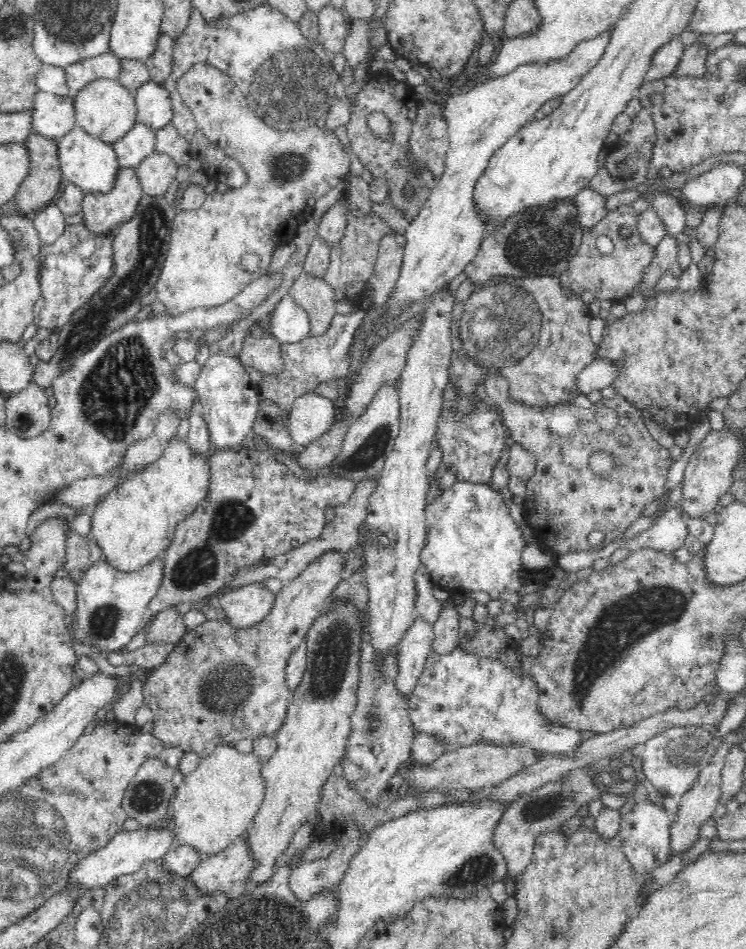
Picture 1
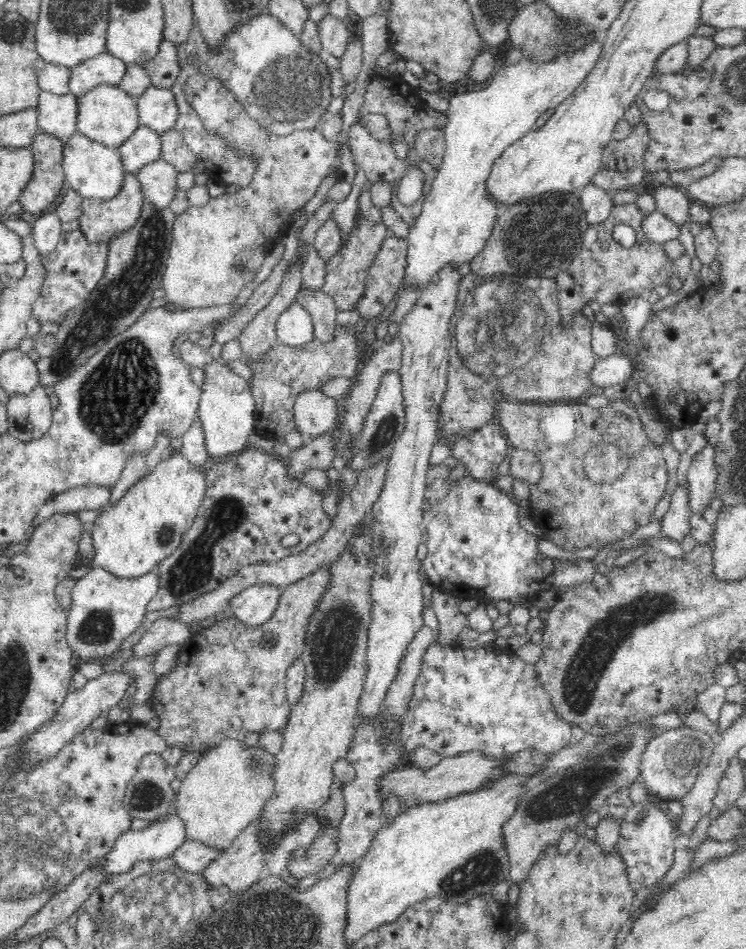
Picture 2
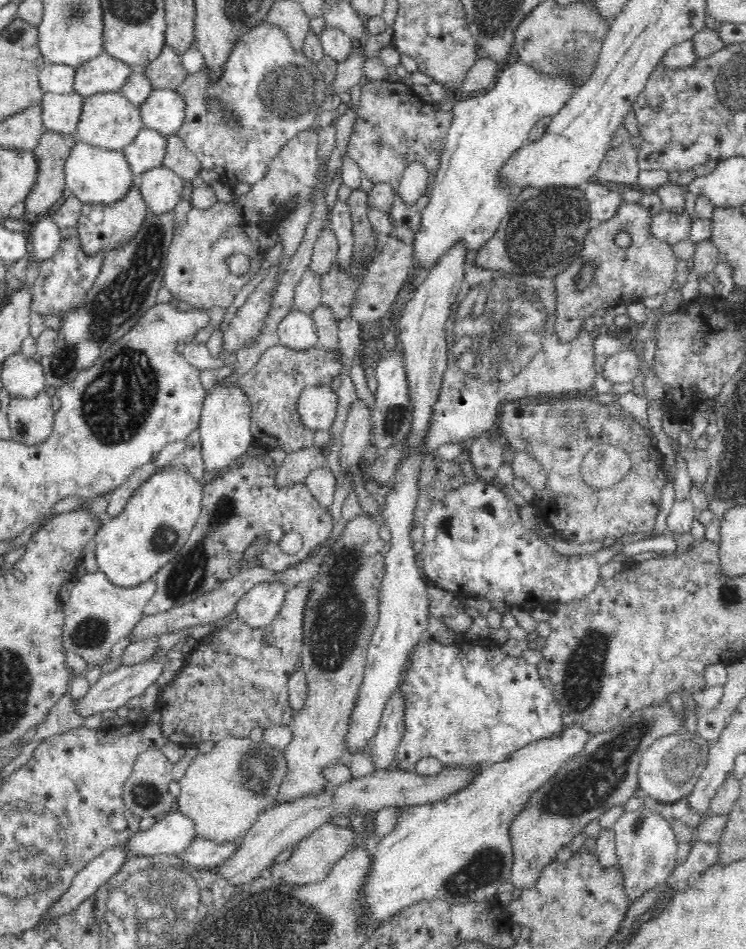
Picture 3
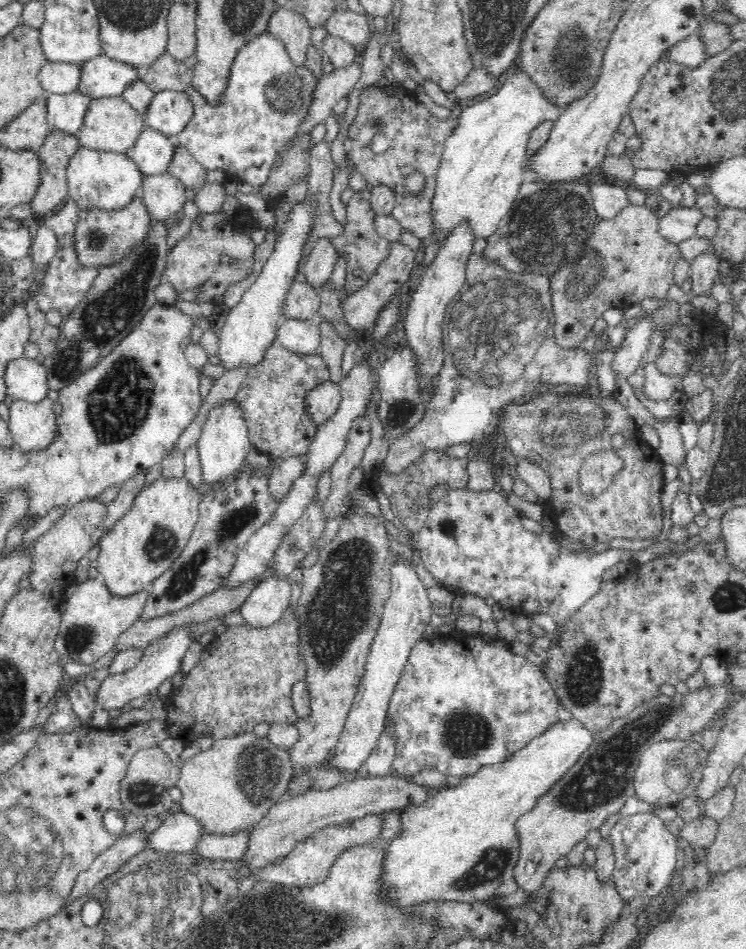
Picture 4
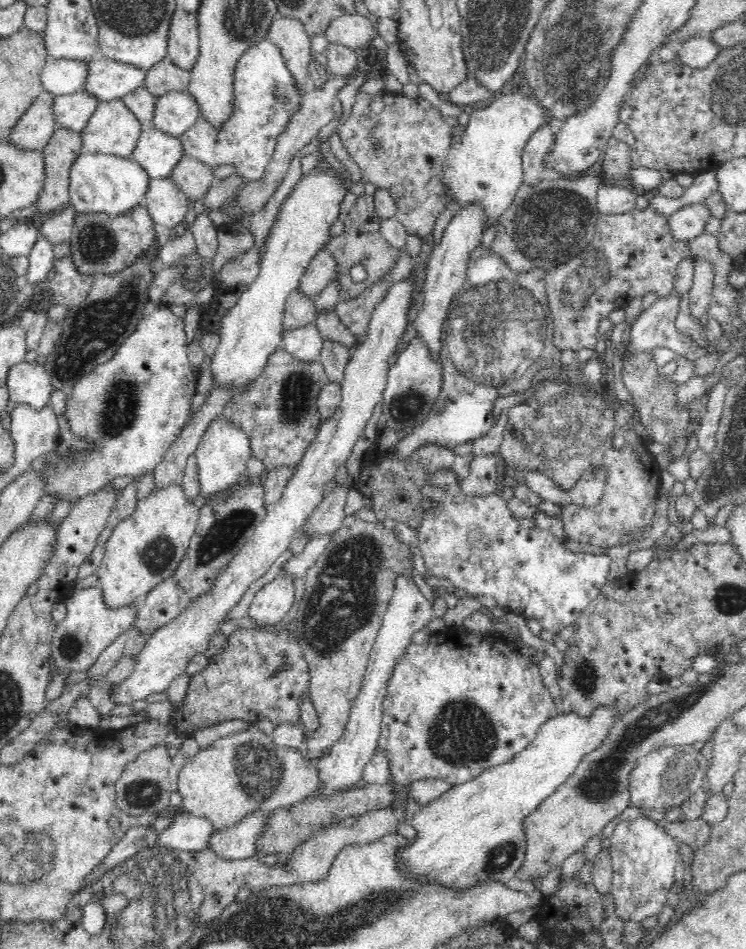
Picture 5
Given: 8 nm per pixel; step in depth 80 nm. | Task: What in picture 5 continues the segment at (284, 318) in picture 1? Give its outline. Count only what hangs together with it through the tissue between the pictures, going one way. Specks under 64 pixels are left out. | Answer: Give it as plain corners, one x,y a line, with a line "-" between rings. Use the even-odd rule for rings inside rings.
316,322
307,325
290,327
281,332
282,348
301,362
318,360
324,338

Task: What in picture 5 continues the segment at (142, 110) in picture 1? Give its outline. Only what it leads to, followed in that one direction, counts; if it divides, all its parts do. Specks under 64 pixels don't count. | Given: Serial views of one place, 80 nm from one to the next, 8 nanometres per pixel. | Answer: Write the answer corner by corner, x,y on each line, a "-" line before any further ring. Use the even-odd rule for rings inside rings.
166,92
156,99
149,127
178,138
198,120
199,110
199,104
189,92

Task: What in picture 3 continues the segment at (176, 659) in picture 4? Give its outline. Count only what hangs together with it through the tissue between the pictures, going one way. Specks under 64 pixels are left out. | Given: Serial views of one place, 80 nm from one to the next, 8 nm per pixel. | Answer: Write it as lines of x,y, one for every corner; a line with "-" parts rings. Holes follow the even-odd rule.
164,656
160,658
149,657
148,660
133,665
131,668
126,668
124,664
119,666
116,670
102,673
96,684
88,687
88,692
82,696
82,698
73,698
72,700
72,712
76,712
82,720
90,718
90,716
96,716
96,714
102,714
104,710
116,710
127,704
127,701
143,694
143,692
149,688
156,680
158,676
164,672
164,668
168,666
168,658

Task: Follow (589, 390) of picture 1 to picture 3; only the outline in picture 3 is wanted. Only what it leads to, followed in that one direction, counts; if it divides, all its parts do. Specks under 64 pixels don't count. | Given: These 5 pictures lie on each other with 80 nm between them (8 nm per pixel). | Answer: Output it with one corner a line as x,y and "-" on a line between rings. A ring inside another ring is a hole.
633,345
629,350
622,350
617,355
610,356
604,364
601,364
601,372
598,377
606,380
610,385
616,383
633,382
634,377
639,373
639,352

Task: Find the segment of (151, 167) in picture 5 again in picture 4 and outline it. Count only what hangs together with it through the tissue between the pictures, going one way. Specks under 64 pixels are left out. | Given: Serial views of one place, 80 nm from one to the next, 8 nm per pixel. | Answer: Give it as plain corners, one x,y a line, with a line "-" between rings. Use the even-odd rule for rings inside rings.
145,128
125,155
144,175
153,175
167,170
168,163
174,155
174,147
175,139

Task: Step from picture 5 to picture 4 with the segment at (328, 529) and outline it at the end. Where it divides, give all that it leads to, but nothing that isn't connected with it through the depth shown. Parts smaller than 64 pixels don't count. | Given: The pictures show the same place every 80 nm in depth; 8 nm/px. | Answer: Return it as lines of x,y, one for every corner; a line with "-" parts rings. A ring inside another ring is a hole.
365,413
356,415
346,431
342,452
331,466
332,488
328,500
322,502
328,519
341,516
347,482
353,468
360,464
364,450
370,444
370,422

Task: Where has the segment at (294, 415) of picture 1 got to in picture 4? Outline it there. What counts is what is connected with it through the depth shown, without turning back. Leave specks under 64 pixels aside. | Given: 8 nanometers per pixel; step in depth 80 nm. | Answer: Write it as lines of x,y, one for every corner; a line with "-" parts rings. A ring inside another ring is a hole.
328,381
308,389
303,400
308,422
316,427
325,425
330,418
336,416
341,399
341,388
338,383

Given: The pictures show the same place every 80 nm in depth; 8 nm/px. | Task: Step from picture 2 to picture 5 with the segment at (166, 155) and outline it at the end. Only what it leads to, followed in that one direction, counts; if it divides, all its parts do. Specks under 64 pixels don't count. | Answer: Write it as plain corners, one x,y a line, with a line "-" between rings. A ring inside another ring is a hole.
187,153
182,154
178,162
175,162
171,177
192,203
203,197
214,180
213,169

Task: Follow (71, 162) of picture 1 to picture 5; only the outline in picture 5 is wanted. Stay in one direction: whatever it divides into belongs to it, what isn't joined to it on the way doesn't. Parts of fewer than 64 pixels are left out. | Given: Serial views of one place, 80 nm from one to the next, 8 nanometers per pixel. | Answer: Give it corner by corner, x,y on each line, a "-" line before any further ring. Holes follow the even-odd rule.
82,151
74,159
69,170
69,203
79,213
105,213
108,215
128,214
144,203
144,193
149,181
147,172
132,158
114,154

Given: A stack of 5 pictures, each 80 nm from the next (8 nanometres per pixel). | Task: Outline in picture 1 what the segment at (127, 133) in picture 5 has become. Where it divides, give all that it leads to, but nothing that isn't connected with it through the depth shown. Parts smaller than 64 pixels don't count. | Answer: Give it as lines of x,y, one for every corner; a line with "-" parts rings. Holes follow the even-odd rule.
96,78
88,82
72,97
72,105
74,105
76,124
85,132
97,136
108,144
114,144
118,138
122,138
137,121
135,91
125,88
114,78

